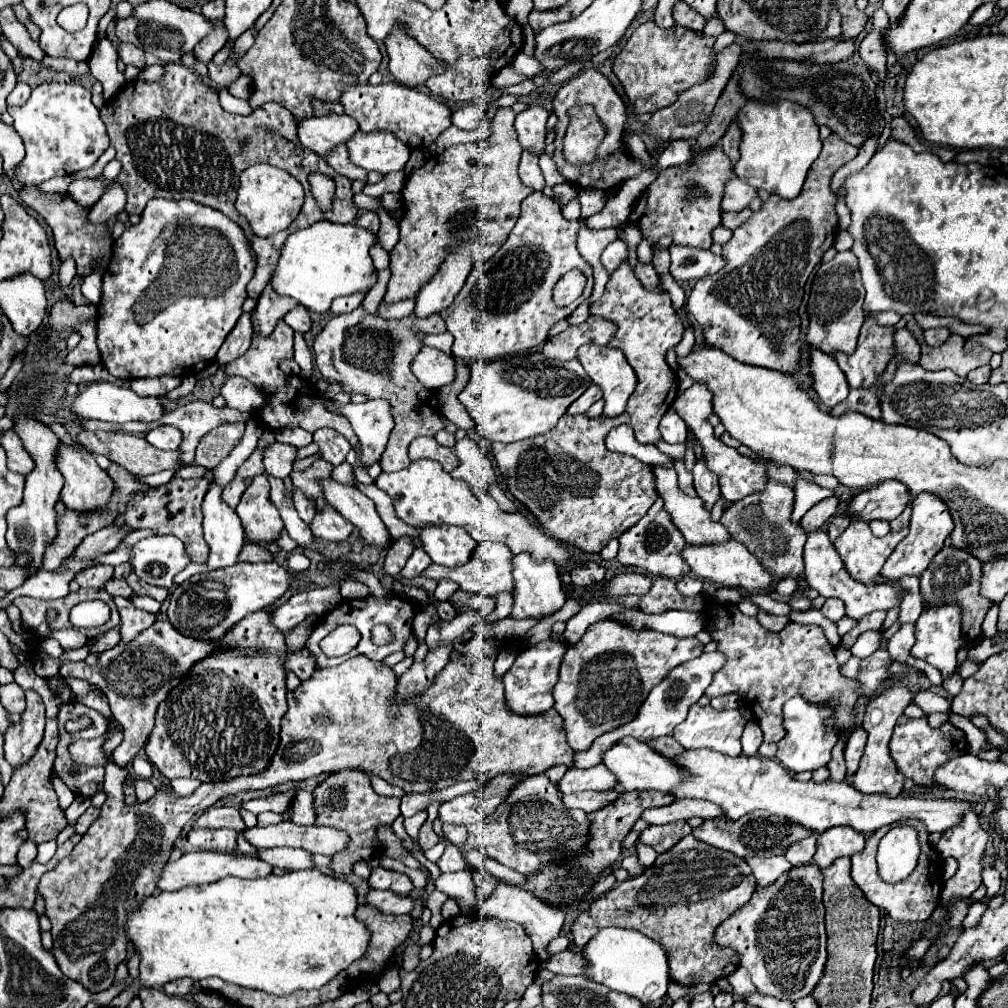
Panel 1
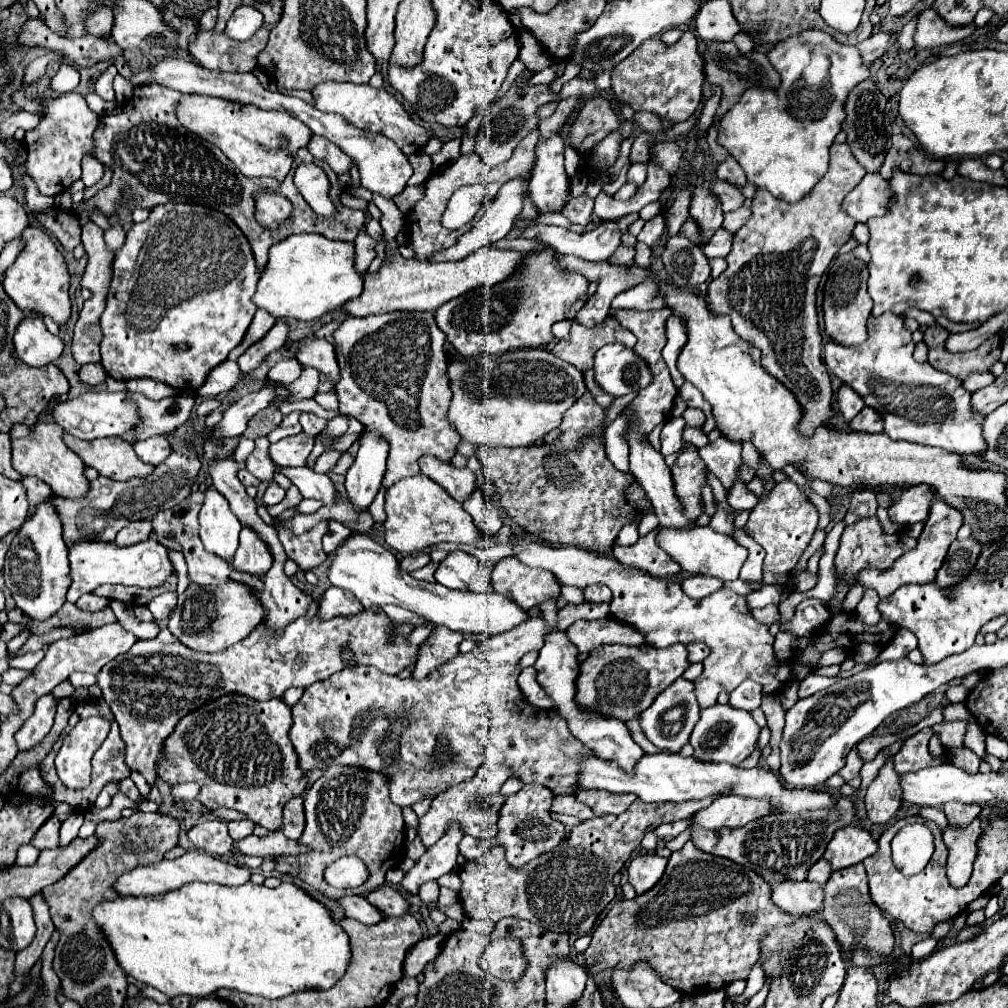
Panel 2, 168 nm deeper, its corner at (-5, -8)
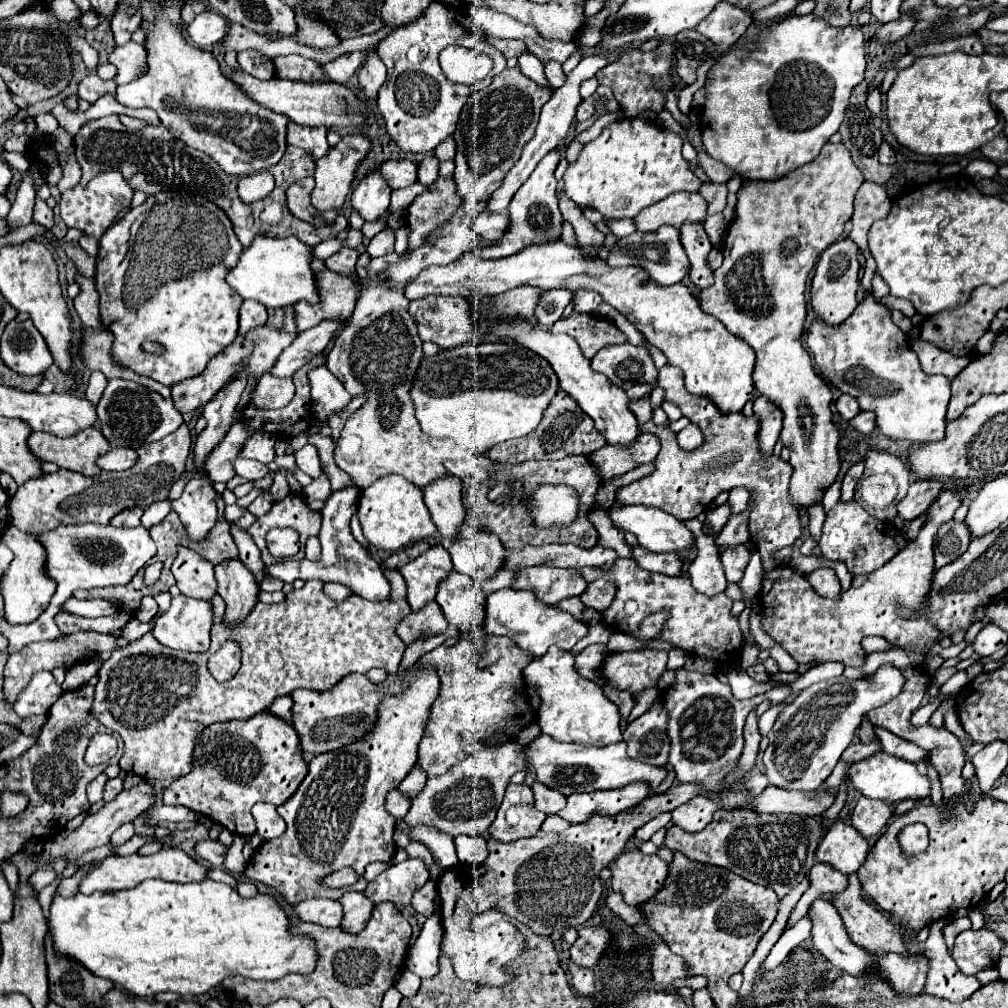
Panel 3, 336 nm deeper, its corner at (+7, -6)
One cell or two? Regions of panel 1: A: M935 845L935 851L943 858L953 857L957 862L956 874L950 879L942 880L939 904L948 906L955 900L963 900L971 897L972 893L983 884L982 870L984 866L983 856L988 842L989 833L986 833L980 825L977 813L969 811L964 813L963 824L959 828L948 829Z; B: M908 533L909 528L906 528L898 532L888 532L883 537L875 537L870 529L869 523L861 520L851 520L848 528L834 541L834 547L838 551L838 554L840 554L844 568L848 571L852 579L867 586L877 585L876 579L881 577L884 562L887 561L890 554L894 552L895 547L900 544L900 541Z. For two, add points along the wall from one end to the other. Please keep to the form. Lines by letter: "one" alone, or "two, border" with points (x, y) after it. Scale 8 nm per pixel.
A: one
B: one

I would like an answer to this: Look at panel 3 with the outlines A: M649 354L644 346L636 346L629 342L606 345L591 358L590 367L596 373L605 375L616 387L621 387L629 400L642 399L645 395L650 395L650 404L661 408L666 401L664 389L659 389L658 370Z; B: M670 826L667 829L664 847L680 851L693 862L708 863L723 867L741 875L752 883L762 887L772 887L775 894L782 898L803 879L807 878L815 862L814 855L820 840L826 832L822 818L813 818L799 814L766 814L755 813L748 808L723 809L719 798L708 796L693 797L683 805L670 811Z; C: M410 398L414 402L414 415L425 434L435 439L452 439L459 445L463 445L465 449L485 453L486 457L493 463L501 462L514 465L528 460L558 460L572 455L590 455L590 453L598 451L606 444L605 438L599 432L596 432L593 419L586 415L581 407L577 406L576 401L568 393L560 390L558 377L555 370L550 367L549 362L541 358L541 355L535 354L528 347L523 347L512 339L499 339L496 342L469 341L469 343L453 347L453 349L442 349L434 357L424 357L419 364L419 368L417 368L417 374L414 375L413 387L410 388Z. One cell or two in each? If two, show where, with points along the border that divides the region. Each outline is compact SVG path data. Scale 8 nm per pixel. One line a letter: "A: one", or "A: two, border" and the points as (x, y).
A: two, border (625, 391), (633, 384), (645, 382), (651, 388), (650, 394)
B: two, border (721, 808), (712, 815), (711, 819), (701, 830), (688, 831), (680, 826), (671, 825)
C: two, border (560, 390), (544, 410), (542, 418), (535, 428), (524, 436), (498, 442), (485, 453)

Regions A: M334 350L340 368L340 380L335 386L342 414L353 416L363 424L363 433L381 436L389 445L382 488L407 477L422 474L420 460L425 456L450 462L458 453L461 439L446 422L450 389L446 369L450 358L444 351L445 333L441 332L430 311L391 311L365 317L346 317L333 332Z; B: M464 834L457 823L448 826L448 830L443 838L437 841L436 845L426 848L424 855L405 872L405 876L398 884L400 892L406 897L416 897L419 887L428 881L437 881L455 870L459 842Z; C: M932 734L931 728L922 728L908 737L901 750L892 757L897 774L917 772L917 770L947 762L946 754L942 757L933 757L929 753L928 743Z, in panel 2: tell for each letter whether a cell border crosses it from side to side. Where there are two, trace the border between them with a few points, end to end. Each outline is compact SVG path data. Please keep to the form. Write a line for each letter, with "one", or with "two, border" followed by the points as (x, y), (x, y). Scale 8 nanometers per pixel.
A: one
B: one
C: one

